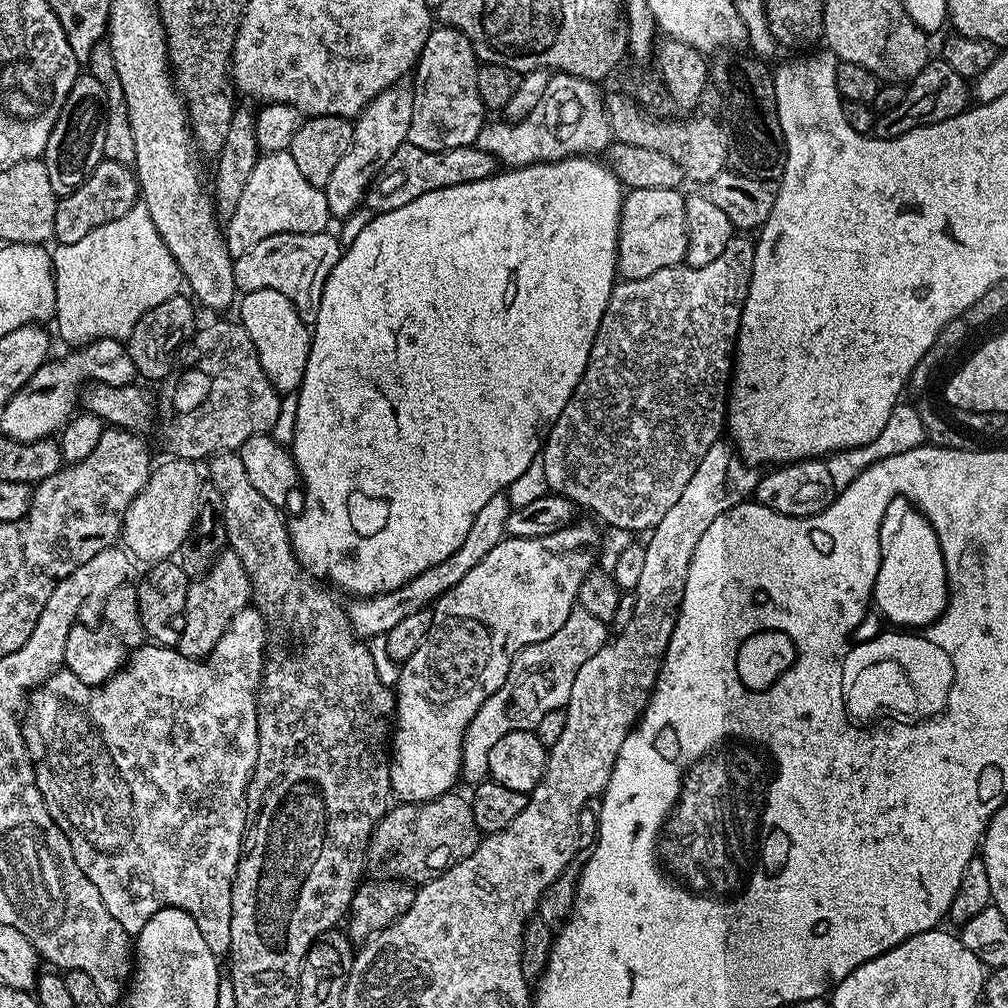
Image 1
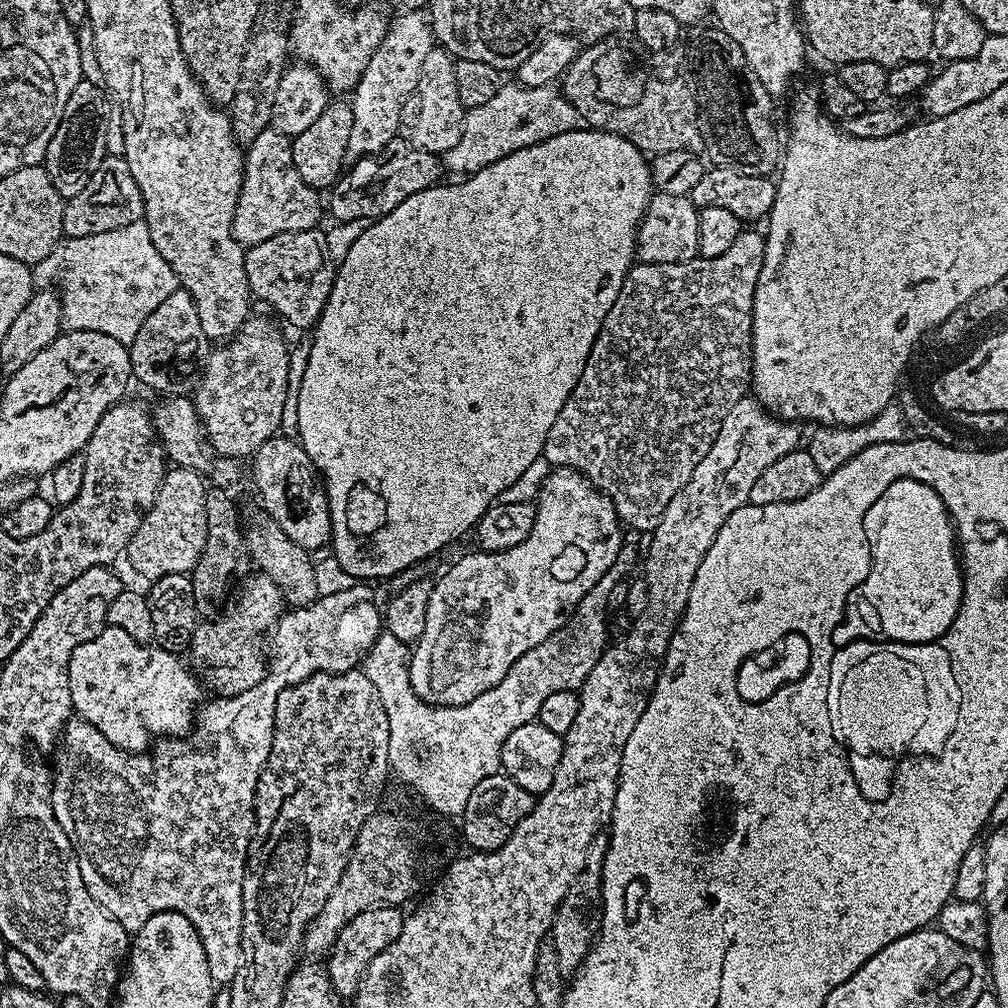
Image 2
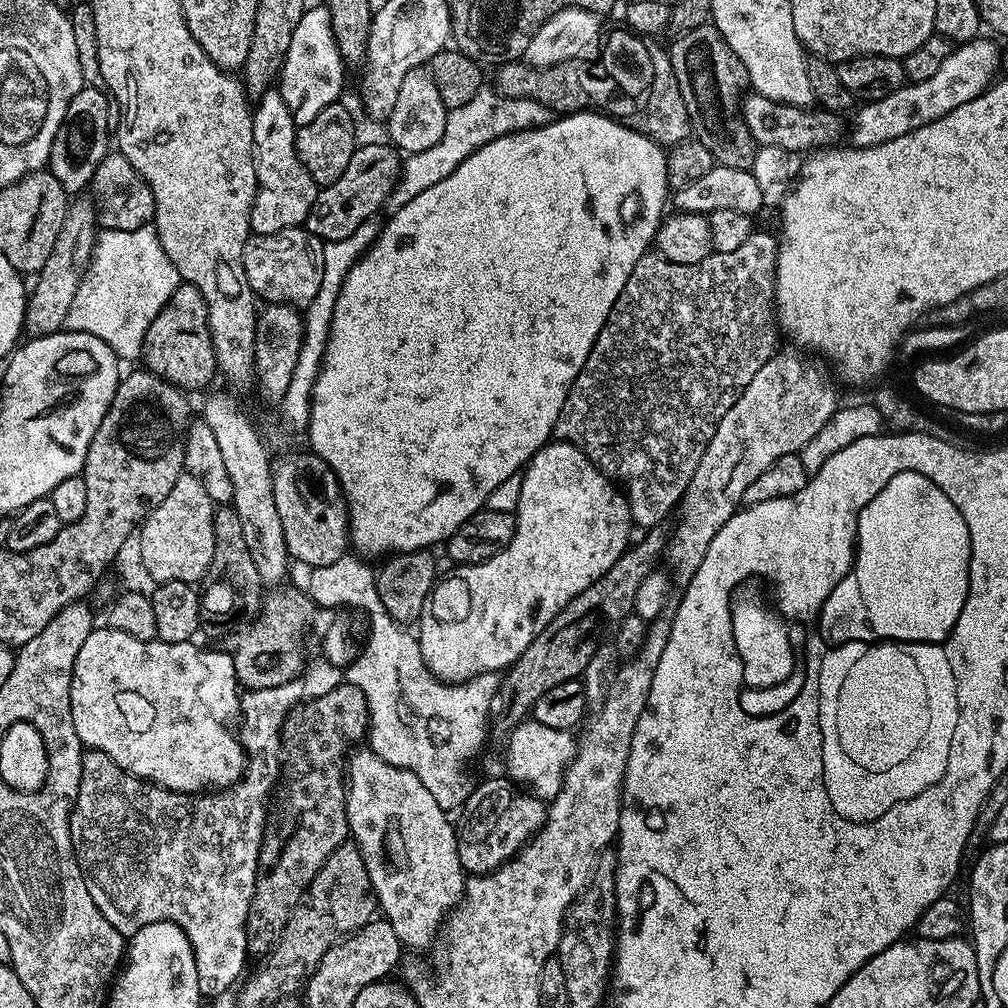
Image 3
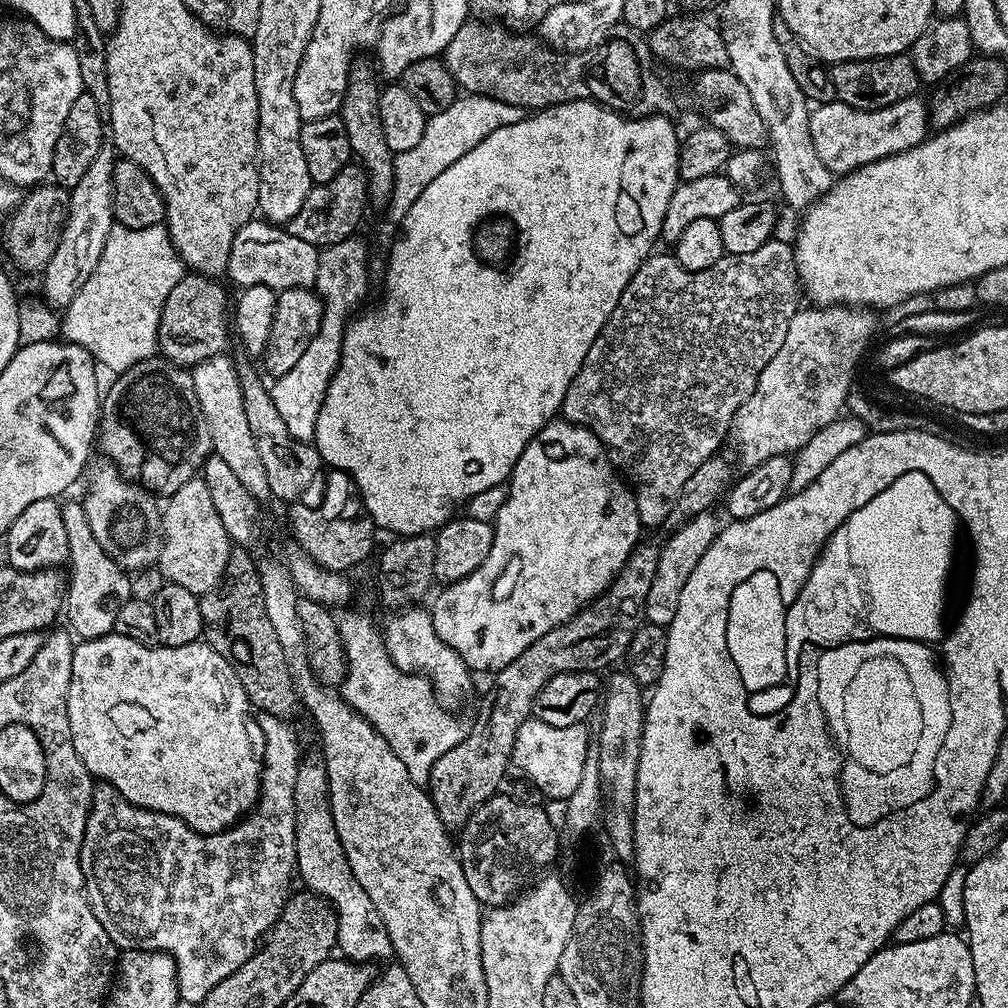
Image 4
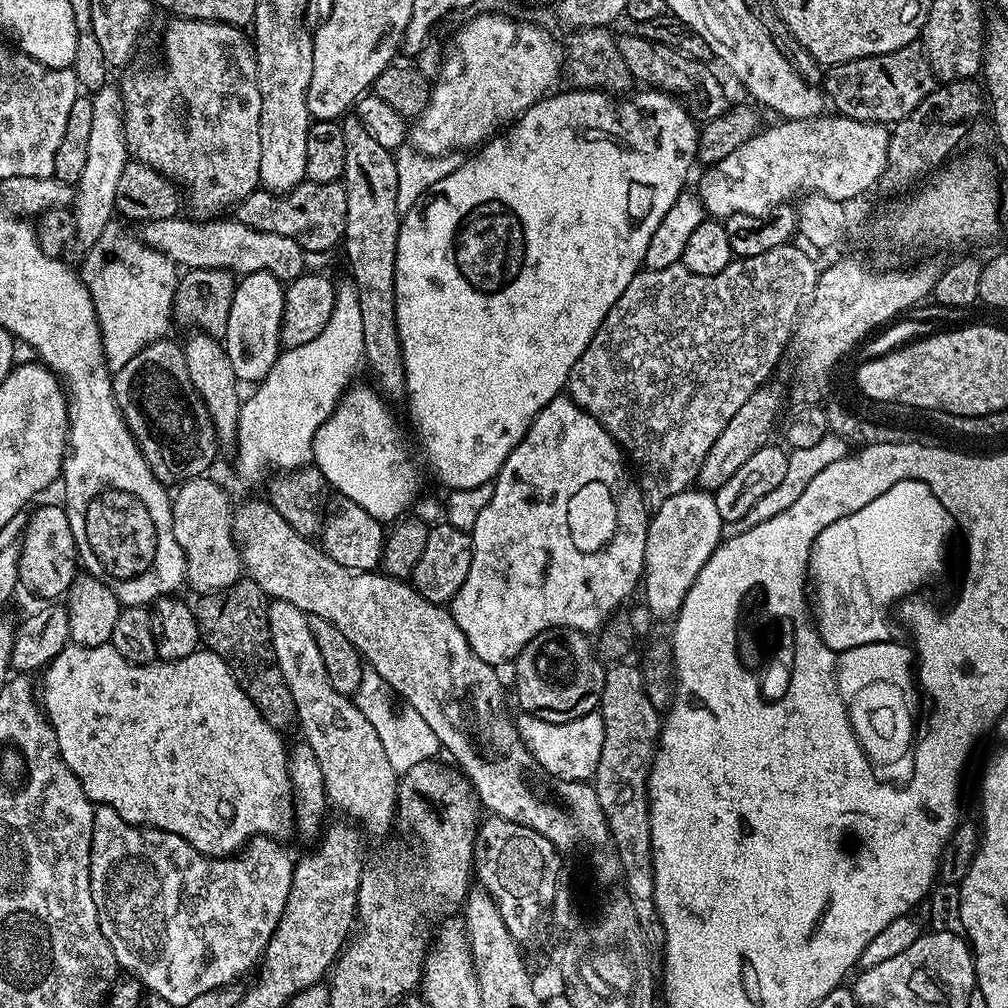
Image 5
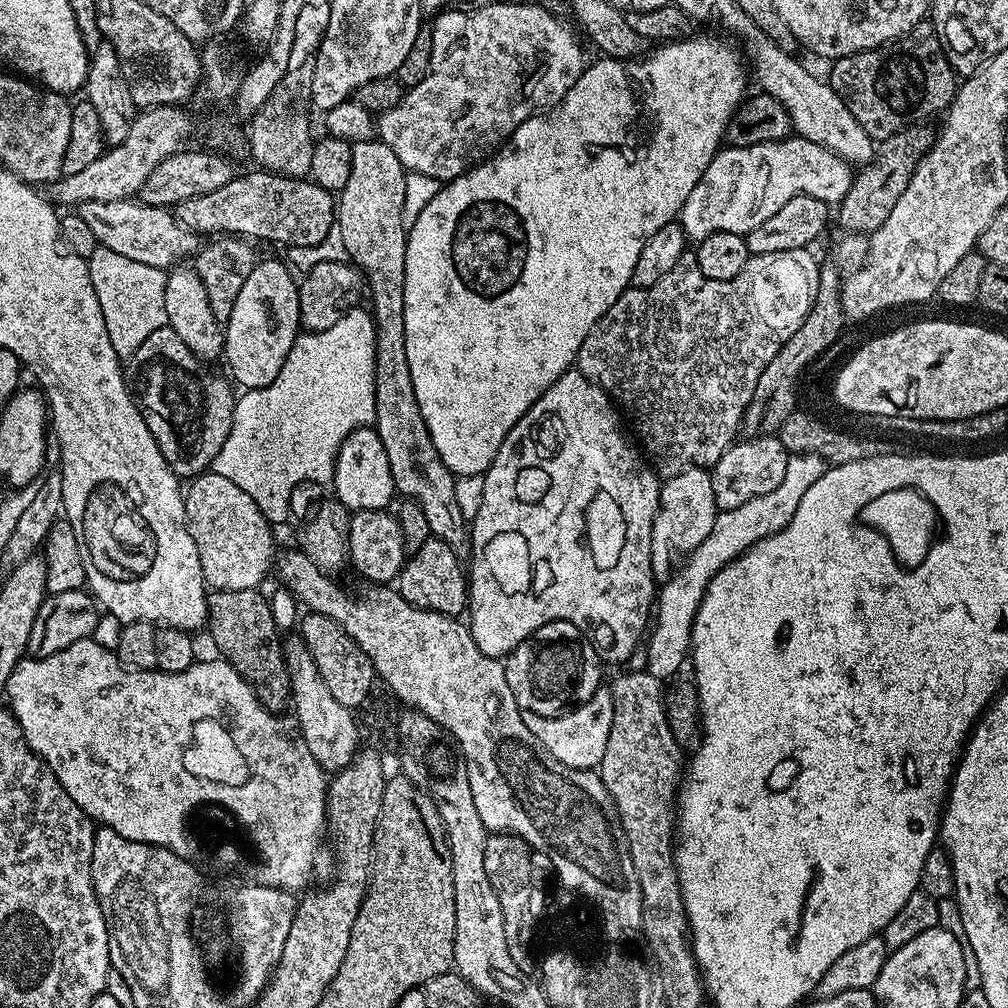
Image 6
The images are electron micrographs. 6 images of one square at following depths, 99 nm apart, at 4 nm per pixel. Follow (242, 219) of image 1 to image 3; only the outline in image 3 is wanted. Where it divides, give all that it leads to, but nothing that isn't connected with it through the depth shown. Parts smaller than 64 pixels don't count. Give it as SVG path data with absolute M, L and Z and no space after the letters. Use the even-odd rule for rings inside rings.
M269 90L259 97L252 114L252 129L254 130L254 142L252 143L256 158L256 197L252 203L252 232L257 236L274 234L287 228L298 228L303 225L305 218L310 214L310 206L314 206L314 198L318 191L318 185L312 181L310 174L302 166L302 162L296 153L297 124L286 110L286 102L282 102L279 91Z

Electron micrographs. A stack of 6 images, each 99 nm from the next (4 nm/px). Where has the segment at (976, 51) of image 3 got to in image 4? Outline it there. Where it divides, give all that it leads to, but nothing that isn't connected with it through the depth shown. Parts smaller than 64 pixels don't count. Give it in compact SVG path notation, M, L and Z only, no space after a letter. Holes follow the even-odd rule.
M919 95L902 98L894 106L878 110L858 110L834 99L811 109L809 134L817 157L833 174L853 172L870 162L910 150L922 143L930 130L929 105Z

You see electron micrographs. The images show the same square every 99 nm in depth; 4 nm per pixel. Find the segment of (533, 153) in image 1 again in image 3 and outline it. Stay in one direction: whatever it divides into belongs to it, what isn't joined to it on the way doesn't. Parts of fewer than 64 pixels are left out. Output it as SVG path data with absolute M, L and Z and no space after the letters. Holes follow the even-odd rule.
M481 90L460 109L449 111L446 118L446 130L430 150L411 153L403 161L400 169L400 179L396 182L394 190L388 196L387 209L396 211L406 206L413 198L418 198L422 190L430 190L434 182L442 182L455 170L474 150L494 142L498 138L510 135L511 132L521 132L531 128L540 128L549 124L554 114L542 102L531 100L529 96L501 96L495 90Z

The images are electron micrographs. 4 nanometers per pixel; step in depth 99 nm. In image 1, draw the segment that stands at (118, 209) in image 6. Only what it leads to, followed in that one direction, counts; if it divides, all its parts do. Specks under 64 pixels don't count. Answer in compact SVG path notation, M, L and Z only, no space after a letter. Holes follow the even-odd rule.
M328 230L314 234L291 232L262 238L258 246L246 250L246 254L232 261L237 289L244 294L256 290L276 290L293 303L304 324L315 325L326 278L330 278L330 270L334 270L340 261L342 251L341 241L330 233Z

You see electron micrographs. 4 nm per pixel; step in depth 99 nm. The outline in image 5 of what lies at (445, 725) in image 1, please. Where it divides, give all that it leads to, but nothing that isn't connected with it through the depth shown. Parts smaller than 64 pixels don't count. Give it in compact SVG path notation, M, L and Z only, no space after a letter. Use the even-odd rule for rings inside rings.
M561 394L555 396L536 415L532 425L528 427L528 432L522 438L522 442L518 442L518 446L514 446L510 458L506 458L502 470L497 474L493 483L493 497L490 499L489 505L478 514L477 521L474 522L470 531L472 537L470 574L466 578L466 582L462 582L456 597L450 602L450 611L454 622L458 622L458 630L462 630L462 634L466 634L466 642L470 642L470 650L474 654L478 654L478 658L482 658L482 662L493 666L501 666L500 664L506 663L507 660L508 663L515 661L530 641L536 639L538 634L548 631L549 628L576 628L585 634L592 634L592 631L595 633L617 611L615 608L635 588L637 591L644 575L646 534L650 519L649 505L644 503L640 485L634 479L615 438L606 430L602 430L601 424L594 417L584 420L584 432L580 432L580 414L583 409L578 406L572 408L572 405L574 405L574 401L571 397Z

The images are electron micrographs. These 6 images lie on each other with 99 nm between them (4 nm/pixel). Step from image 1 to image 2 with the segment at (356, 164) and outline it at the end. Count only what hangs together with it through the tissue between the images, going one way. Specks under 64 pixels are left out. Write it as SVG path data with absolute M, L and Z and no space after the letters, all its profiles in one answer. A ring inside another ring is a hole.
M404 10L397 20L391 21L383 42L374 50L362 78L350 93L354 126L350 129L350 146L346 146L346 161L355 162L363 156L375 156L386 145L397 139L400 115L414 86L422 74L422 62L434 47L432 25L420 10Z

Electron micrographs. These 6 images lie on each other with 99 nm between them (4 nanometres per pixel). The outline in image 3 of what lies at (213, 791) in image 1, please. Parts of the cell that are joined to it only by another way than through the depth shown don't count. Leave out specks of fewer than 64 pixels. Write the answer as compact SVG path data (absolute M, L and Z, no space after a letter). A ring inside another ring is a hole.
M309 663L302 678L282 686L274 686L270 690L248 690L241 695L238 735L244 745L246 767L239 782L215 794L171 792L169 788L132 776L106 754L91 750L84 752L80 785L72 806L68 832L90 896L110 925L125 938L142 930L142 926L163 920L177 924L194 950L201 997L220 996L245 975L244 963L250 960L248 915L252 909L256 872L260 868L268 795L282 776L282 729L288 713L297 705L328 692L329 685L323 684L325 665L320 664Z

